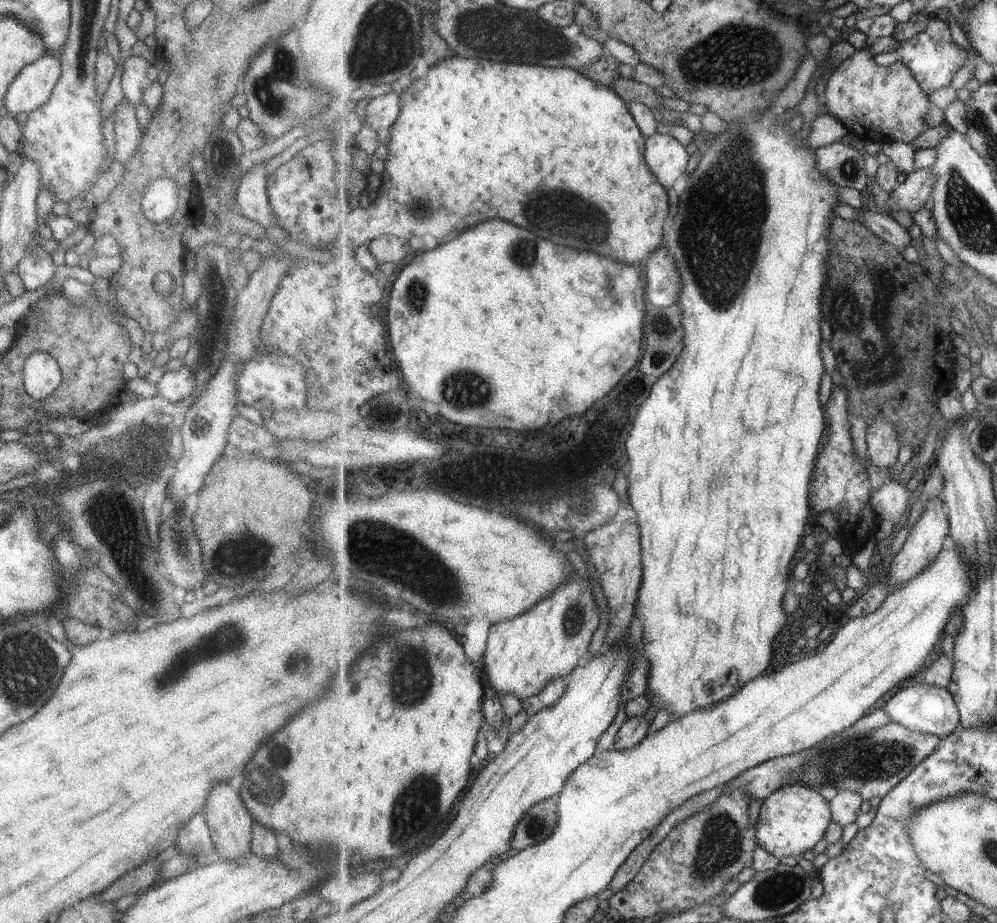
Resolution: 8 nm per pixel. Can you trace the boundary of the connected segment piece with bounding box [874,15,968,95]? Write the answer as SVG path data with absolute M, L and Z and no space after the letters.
M933 15L929 16L929 23L926 30L917 36L899 41L897 48L885 54L875 55L875 62L879 65L891 66L895 62L903 62L913 72L915 79L923 91L929 95L935 90L941 90L945 86L950 86L955 72L967 64L966 50L962 49L951 36L951 28L947 22L939 20Z

